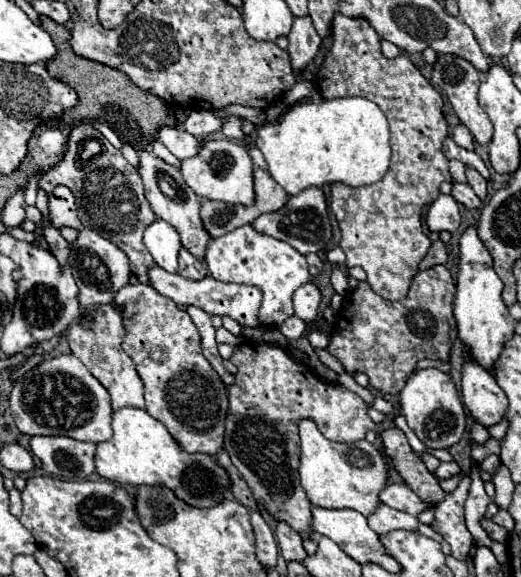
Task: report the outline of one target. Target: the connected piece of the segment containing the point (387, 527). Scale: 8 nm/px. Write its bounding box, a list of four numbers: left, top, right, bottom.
[368,504,420,534]

